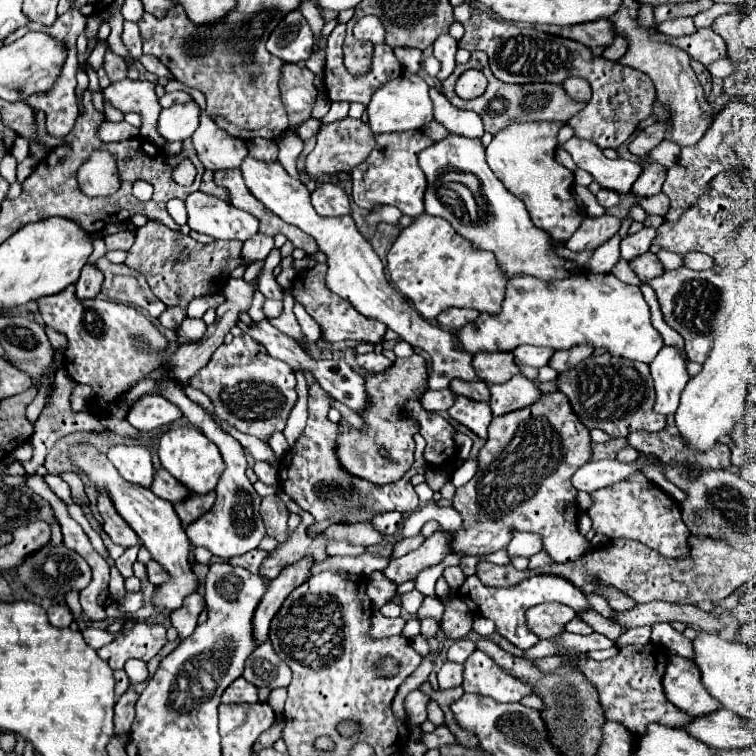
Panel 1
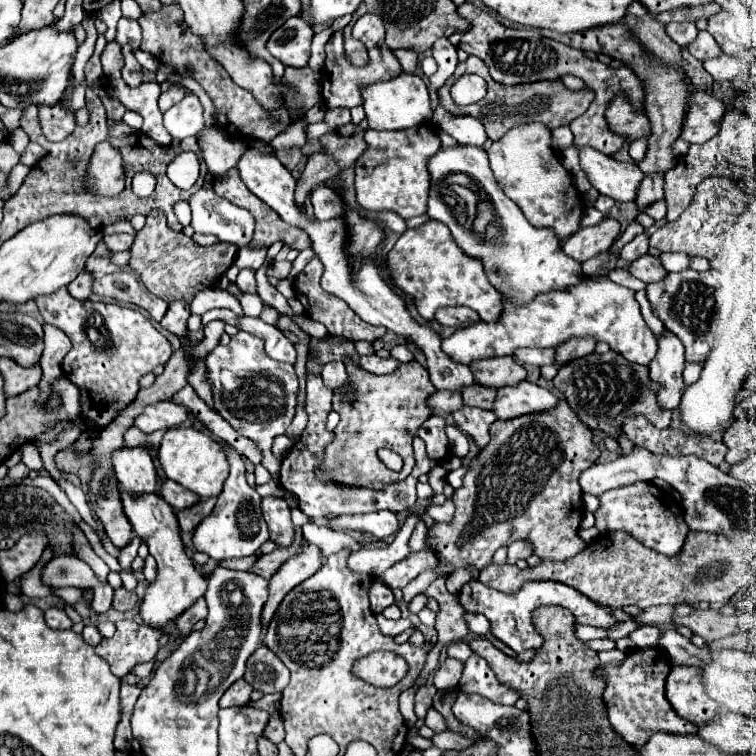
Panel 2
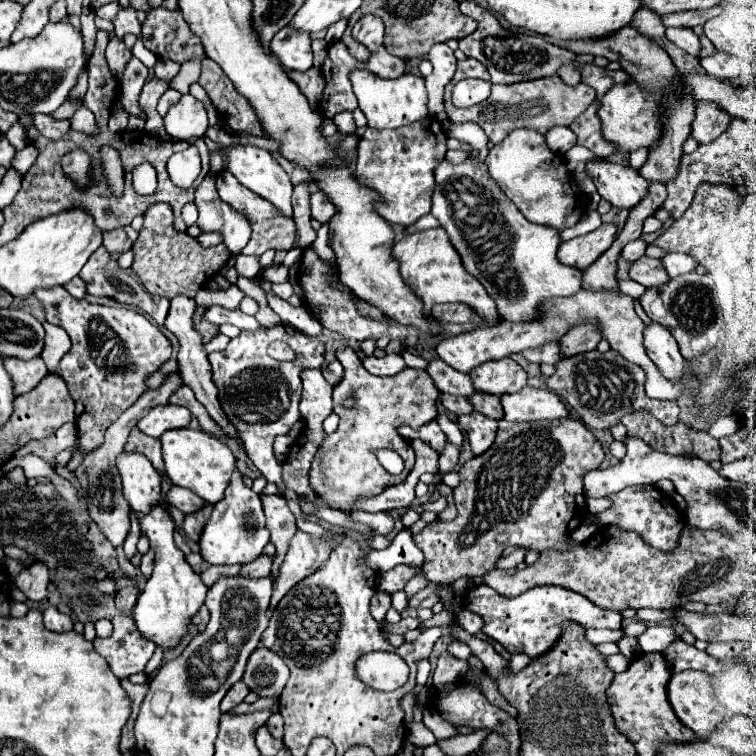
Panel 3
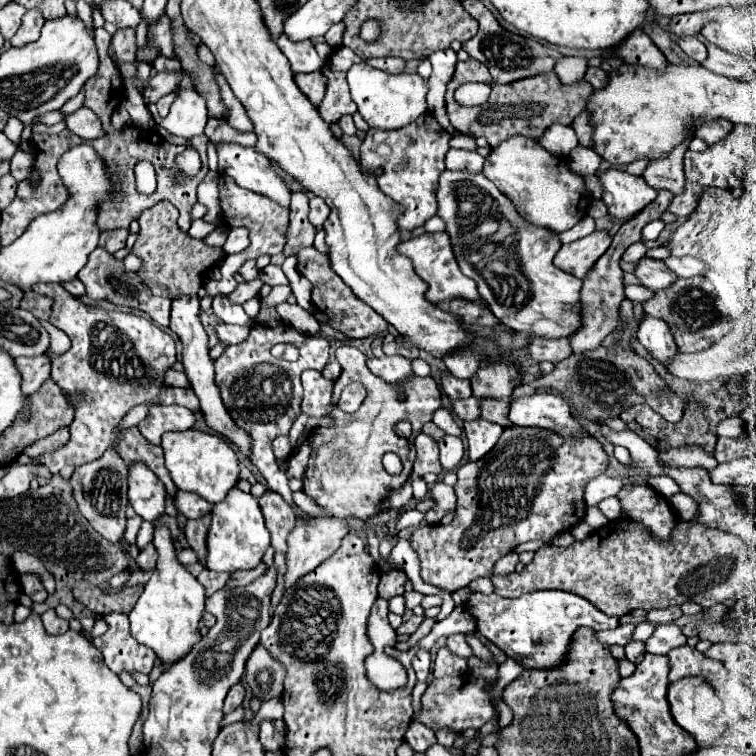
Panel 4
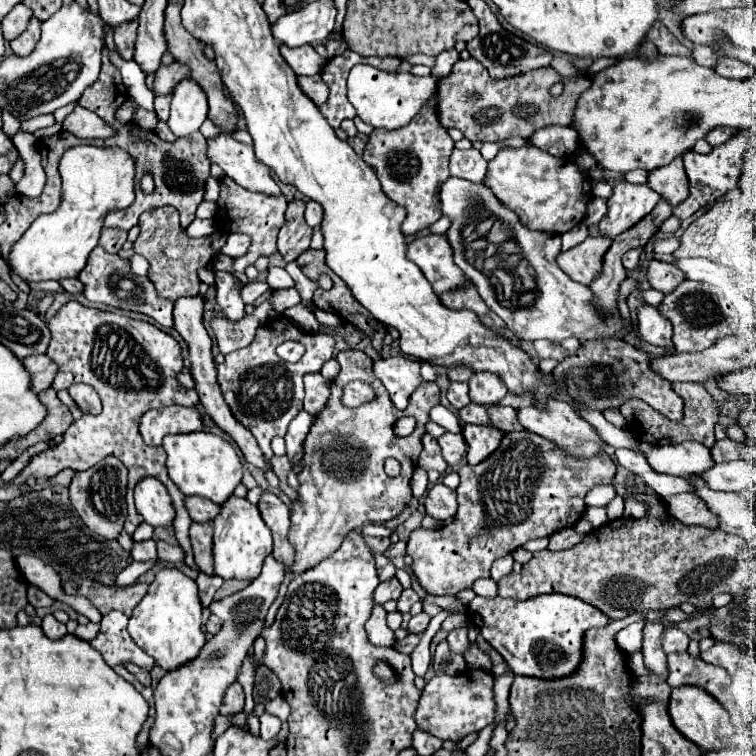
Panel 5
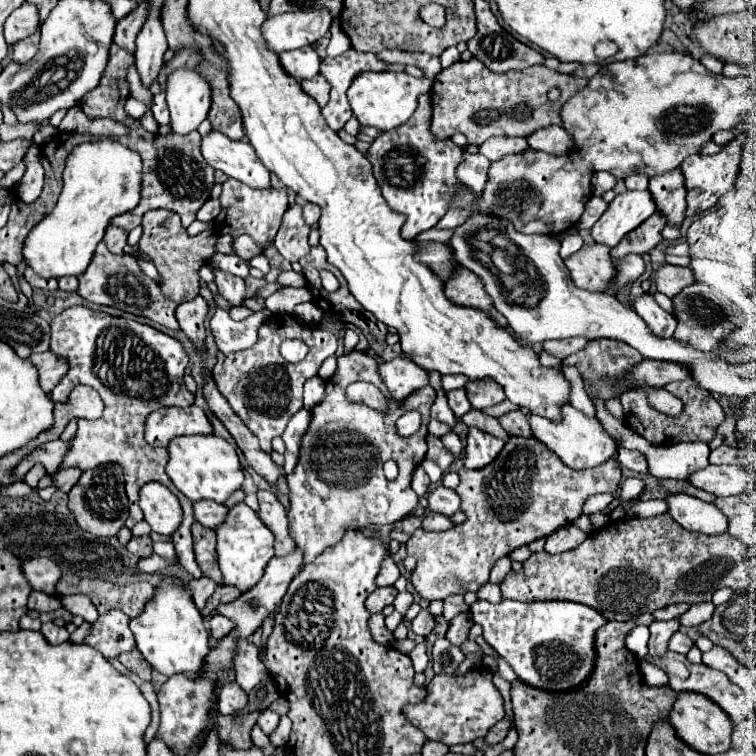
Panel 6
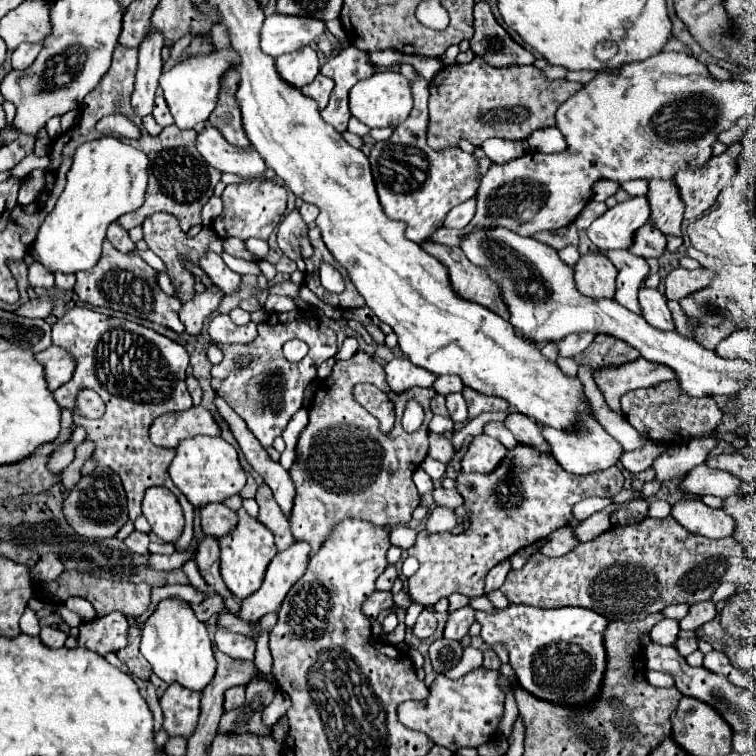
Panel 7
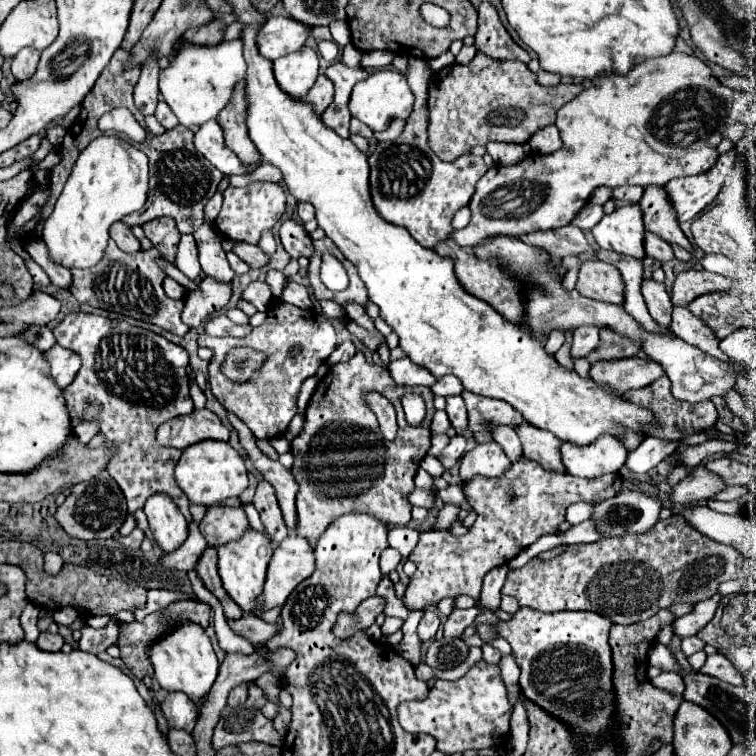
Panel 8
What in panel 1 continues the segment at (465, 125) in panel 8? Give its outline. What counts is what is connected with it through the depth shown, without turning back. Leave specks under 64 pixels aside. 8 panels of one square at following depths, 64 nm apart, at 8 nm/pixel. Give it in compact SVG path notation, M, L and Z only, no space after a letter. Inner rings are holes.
M472 52L470 60L466 64L458 64L456 70L442 82L442 88L440 92L448 98L448 102L460 110L472 110L476 112L482 122L484 122L484 128L486 132L490 132L492 136L498 134L498 130L514 124L514 122L530 122L530 120L546 120L546 122L560 122L560 124L566 124L574 114L578 114L586 102L578 102L574 100L572 96L566 94L566 90L562 88L562 84L504 84L500 80L494 80L492 72L490 72L490 66L488 66L488 56L484 52ZM464 70L480 70L482 74L486 74L488 78L488 88L486 92L476 98L476 100L462 100L454 94L454 84L458 80L458 76L464 72Z

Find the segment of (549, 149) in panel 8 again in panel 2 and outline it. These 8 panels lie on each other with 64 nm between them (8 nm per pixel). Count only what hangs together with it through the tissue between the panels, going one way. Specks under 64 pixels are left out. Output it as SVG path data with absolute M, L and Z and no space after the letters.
M560 126L552 130L552 148L554 150L570 148L570 128L568 126Z

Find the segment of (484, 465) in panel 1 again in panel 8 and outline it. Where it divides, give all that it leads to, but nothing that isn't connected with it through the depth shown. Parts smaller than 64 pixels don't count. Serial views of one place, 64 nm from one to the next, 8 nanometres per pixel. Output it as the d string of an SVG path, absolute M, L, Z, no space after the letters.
M520 458L500 478L476 476L474 480L464 484L466 502L474 510L478 510L478 518L476 518L474 526L464 536L454 536L448 530L422 532L420 534L420 540L418 540L416 548L410 554L412 562L418 566L418 570L410 578L408 590L406 590L404 598L402 598L404 606L408 610L424 610L430 604L438 604L442 598L448 598L448 596L456 598L460 594L466 594L466 596L472 596L474 600L478 600L484 576L492 568L498 568L498 566L504 566L506 562L510 562L524 548L534 544L540 536L556 532L558 526L564 522L564 514L566 514L566 508L570 504L574 504L574 502L600 502L600 500L616 496L620 490L622 490L620 474L606 474L606 476L600 476L600 478L594 478L594 480L584 480L584 478L576 478L576 476L570 476L570 474L548 472L548 470L544 470L542 466L534 464L528 458Z

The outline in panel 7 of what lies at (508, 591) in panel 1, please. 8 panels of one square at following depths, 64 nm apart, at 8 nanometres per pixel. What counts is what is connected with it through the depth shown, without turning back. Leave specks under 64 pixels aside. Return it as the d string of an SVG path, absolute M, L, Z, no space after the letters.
M512 604L496 614L476 612L476 620L482 624L484 642L502 642L508 646L510 664L516 670L518 684L532 696L568 708L584 708L590 700L596 700L606 670L602 636L608 620L604 616L586 608L542 610Z

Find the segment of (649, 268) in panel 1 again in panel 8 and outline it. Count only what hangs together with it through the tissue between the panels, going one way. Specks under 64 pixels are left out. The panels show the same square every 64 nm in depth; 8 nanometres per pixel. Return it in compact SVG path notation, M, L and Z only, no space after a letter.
M690 270L678 274L672 288L672 304L688 306L694 298L710 292L726 292L732 290L732 280L720 274L712 274L706 270Z

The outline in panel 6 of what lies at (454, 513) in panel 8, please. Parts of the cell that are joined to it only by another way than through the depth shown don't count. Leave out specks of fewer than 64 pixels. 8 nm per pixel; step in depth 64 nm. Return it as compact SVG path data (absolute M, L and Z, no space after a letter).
M428 512L422 520L422 528L424 530L446 530L454 526L454 522L450 520L450 516L444 516L440 512Z

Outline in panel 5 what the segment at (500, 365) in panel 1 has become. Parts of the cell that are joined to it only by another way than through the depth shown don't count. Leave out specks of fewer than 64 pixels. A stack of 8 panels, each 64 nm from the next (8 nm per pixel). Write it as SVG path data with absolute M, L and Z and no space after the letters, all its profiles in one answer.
M490 372L472 374L468 386L470 386L470 400L482 406L492 406L508 394L508 388L502 384L502 380Z

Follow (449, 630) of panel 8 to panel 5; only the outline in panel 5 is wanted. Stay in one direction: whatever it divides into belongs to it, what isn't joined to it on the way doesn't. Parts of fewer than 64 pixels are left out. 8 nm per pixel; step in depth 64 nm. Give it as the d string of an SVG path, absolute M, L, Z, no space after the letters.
M454 628L454 632L448 634L448 644L454 652L464 654L464 650L468 648L470 640L468 640L468 628Z

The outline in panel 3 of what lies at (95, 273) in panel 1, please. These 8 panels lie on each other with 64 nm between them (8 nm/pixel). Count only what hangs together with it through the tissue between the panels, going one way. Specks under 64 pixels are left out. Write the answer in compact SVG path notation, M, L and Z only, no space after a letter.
M80 276L72 278L64 288L66 288L74 298L84 298L84 296L86 296L86 284L82 284L82 278L80 278Z

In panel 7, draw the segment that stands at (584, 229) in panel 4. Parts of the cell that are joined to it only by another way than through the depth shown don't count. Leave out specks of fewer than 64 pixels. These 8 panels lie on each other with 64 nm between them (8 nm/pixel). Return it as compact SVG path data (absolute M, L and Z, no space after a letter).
M566 248L566 250L558 252L558 254L560 254L562 262L564 262L564 264L568 264L568 266L570 266L570 270L574 270L574 266L576 266L576 262L578 262L578 258L580 258L578 248Z

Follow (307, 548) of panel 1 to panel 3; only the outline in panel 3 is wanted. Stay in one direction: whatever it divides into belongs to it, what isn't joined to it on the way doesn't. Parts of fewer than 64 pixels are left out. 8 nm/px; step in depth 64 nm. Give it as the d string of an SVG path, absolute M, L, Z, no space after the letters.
M260 556L258 560L250 562L250 564L244 564L240 568L240 576L242 578L262 578L262 576L270 576L270 568L272 568L272 556Z

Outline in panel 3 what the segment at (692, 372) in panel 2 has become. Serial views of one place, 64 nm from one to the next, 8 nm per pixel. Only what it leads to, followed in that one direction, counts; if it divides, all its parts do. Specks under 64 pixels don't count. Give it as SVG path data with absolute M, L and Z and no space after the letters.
M578 290L574 296L570 298L552 298L546 304L542 304L542 312L540 312L540 320L536 322L528 322L528 324L510 324L504 320L498 320L492 326L482 326L478 330L466 332L466 334L458 334L458 336L450 336L446 340L442 340L436 346L438 356L452 366L454 370L462 372L462 374L470 374L476 366L488 362L488 360L500 360L506 358L512 352L522 352L526 348L538 348L542 344L546 344L548 340L560 340L570 328L574 328L580 322L598 322L598 326L602 328L604 338L610 342L610 346L620 352L626 360L642 366L646 372L647 380L645 383L646 394L653 399L658 400L677 400L684 388L688 387L688 383L695 380L693 376L683 376L682 385L676 386L666 380L654 362L648 358L644 344L642 344L642 332L646 328L646 324L638 318L636 310L634 310L634 300L626 294L620 292L586 292L586 290Z

